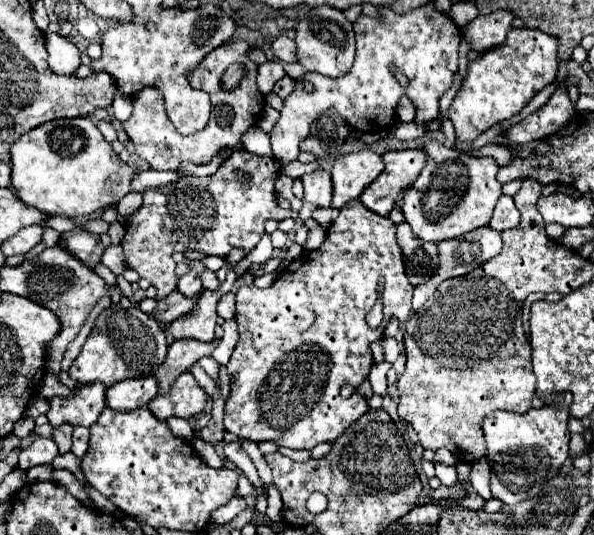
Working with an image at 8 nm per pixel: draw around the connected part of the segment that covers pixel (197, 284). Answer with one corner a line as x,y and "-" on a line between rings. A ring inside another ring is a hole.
184,260
184,262
190,266
190,272
178,280
178,290
180,290
180,294
184,294
186,298
194,298
194,296
202,290
200,274
202,274
206,268
204,268
204,264
200,264
198,260

